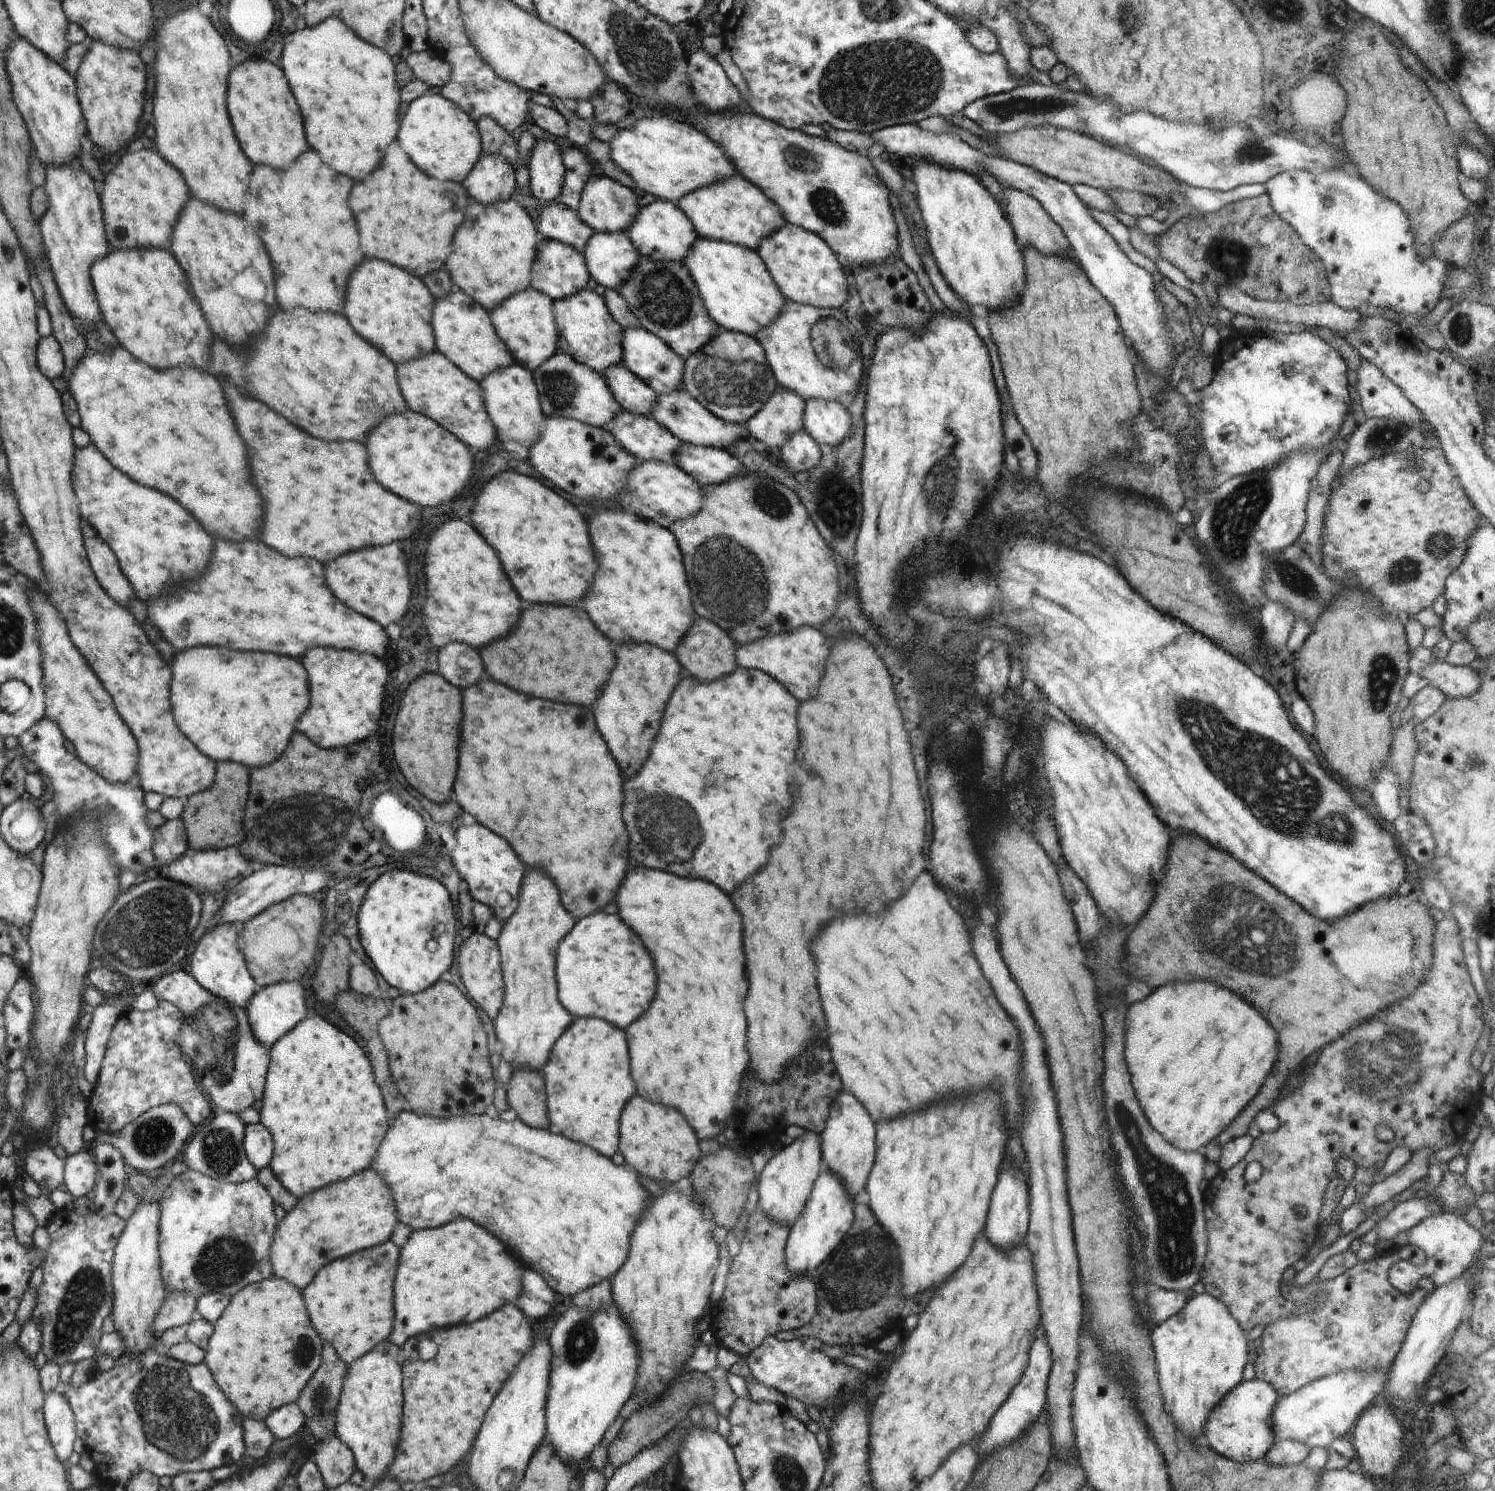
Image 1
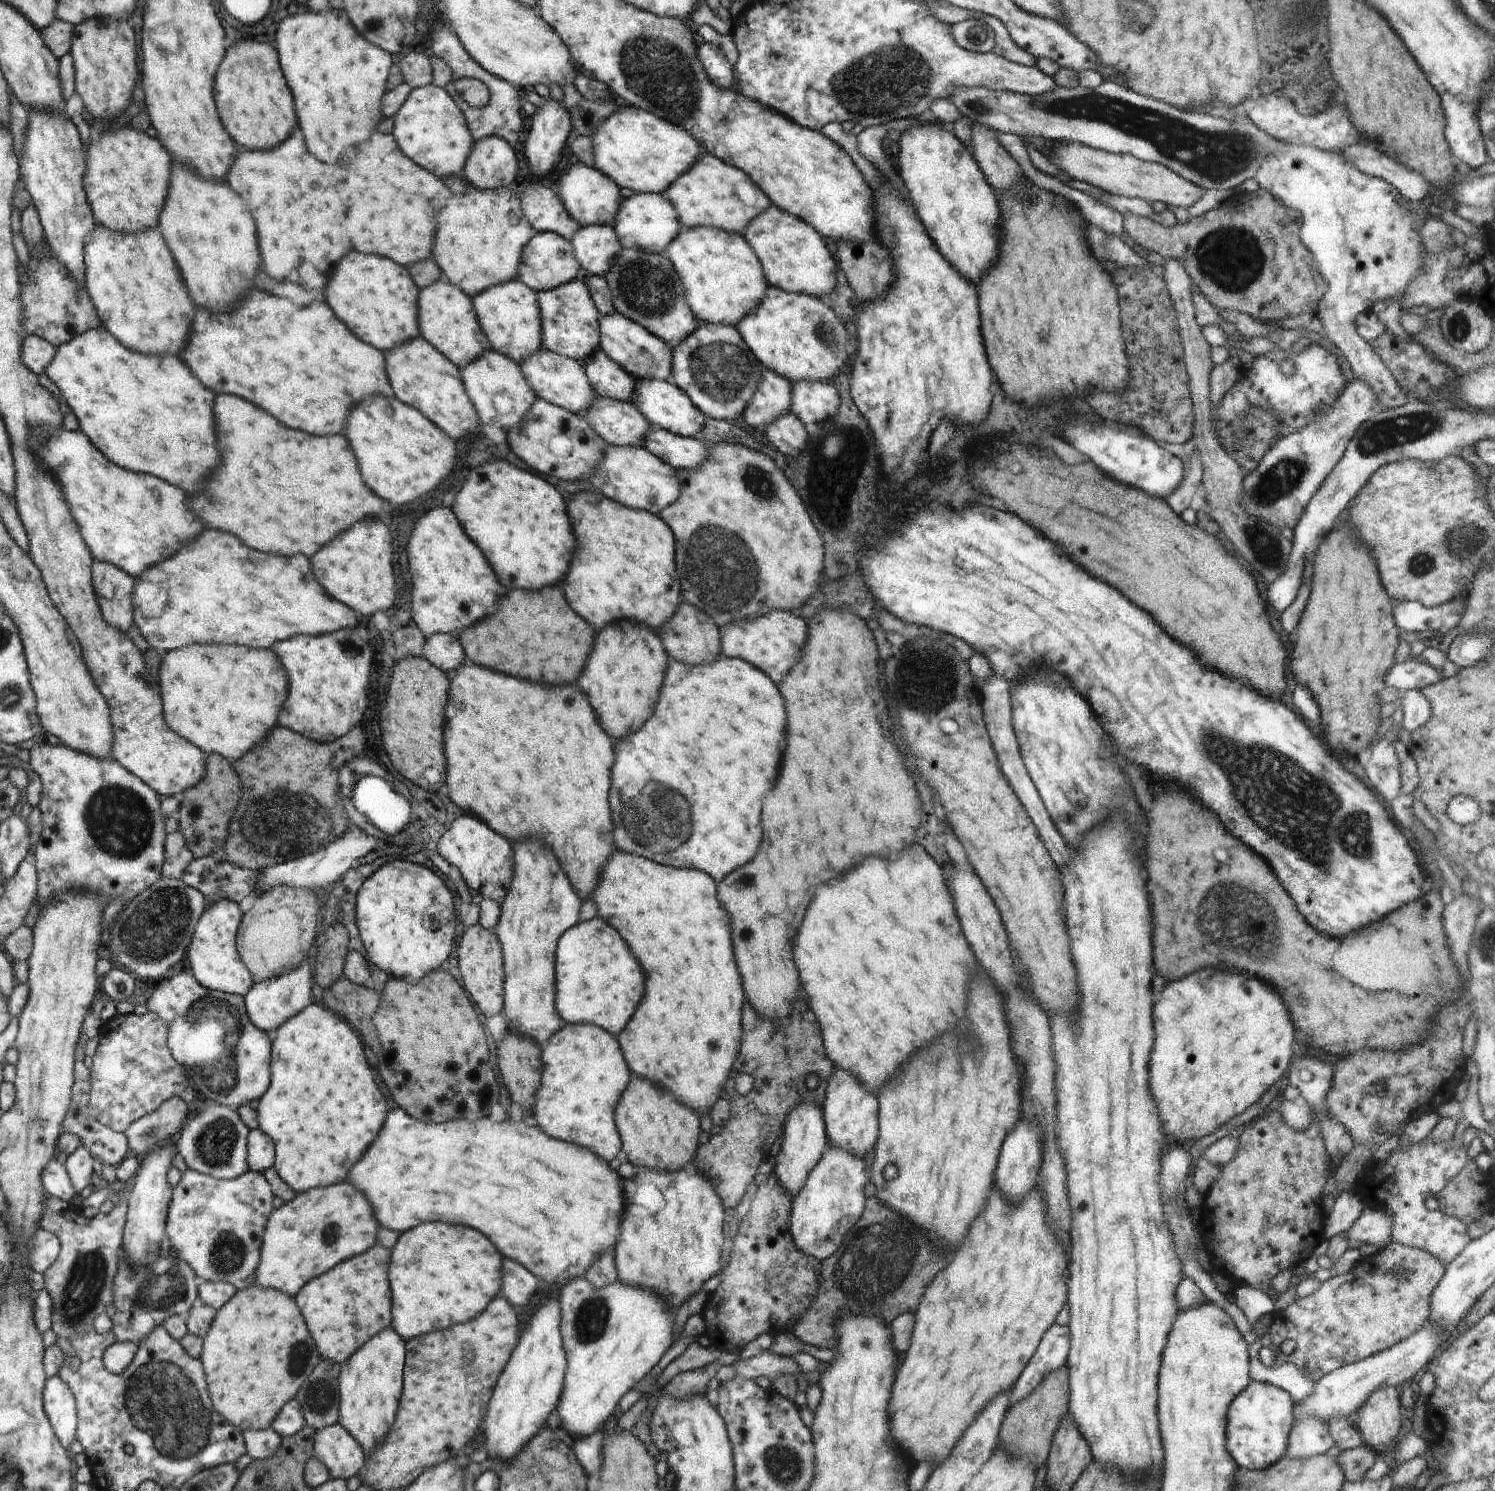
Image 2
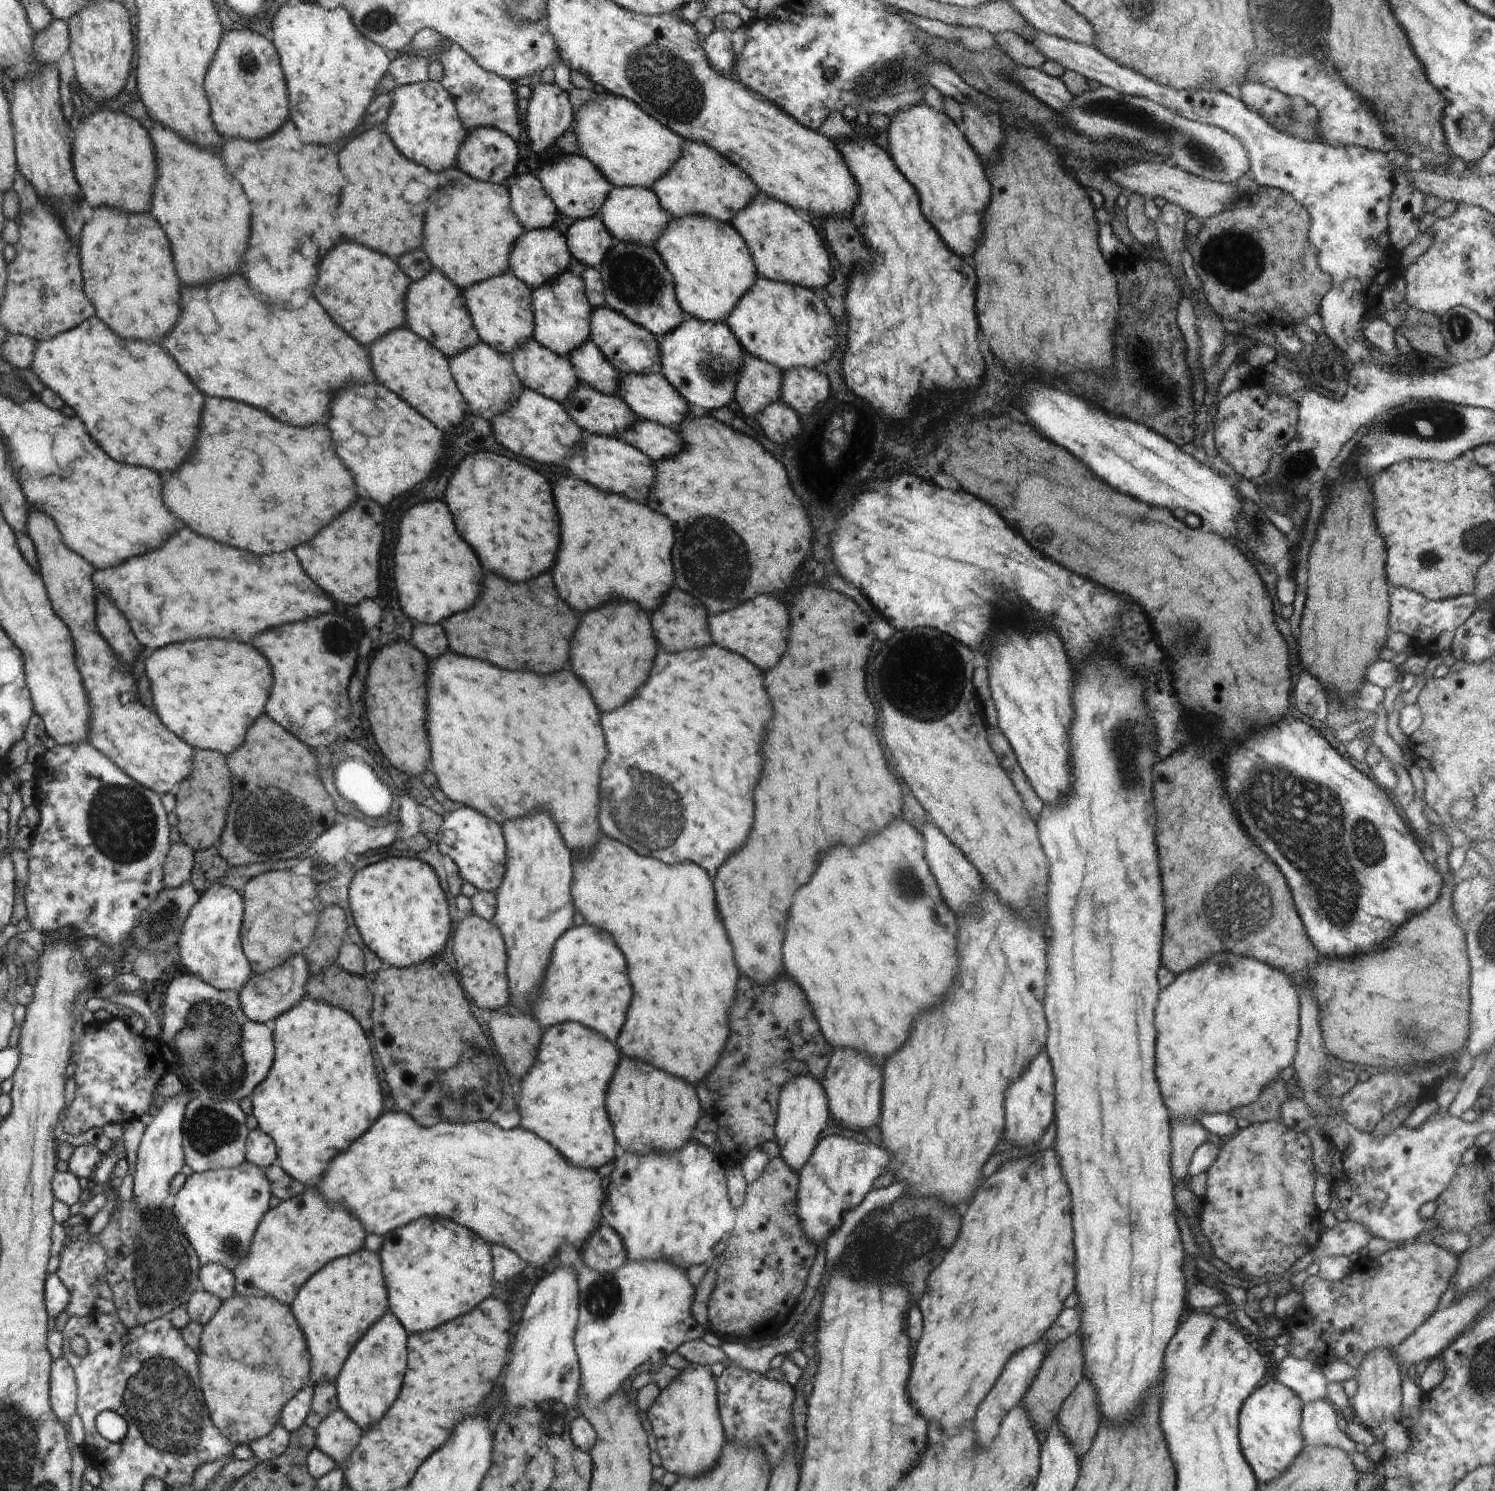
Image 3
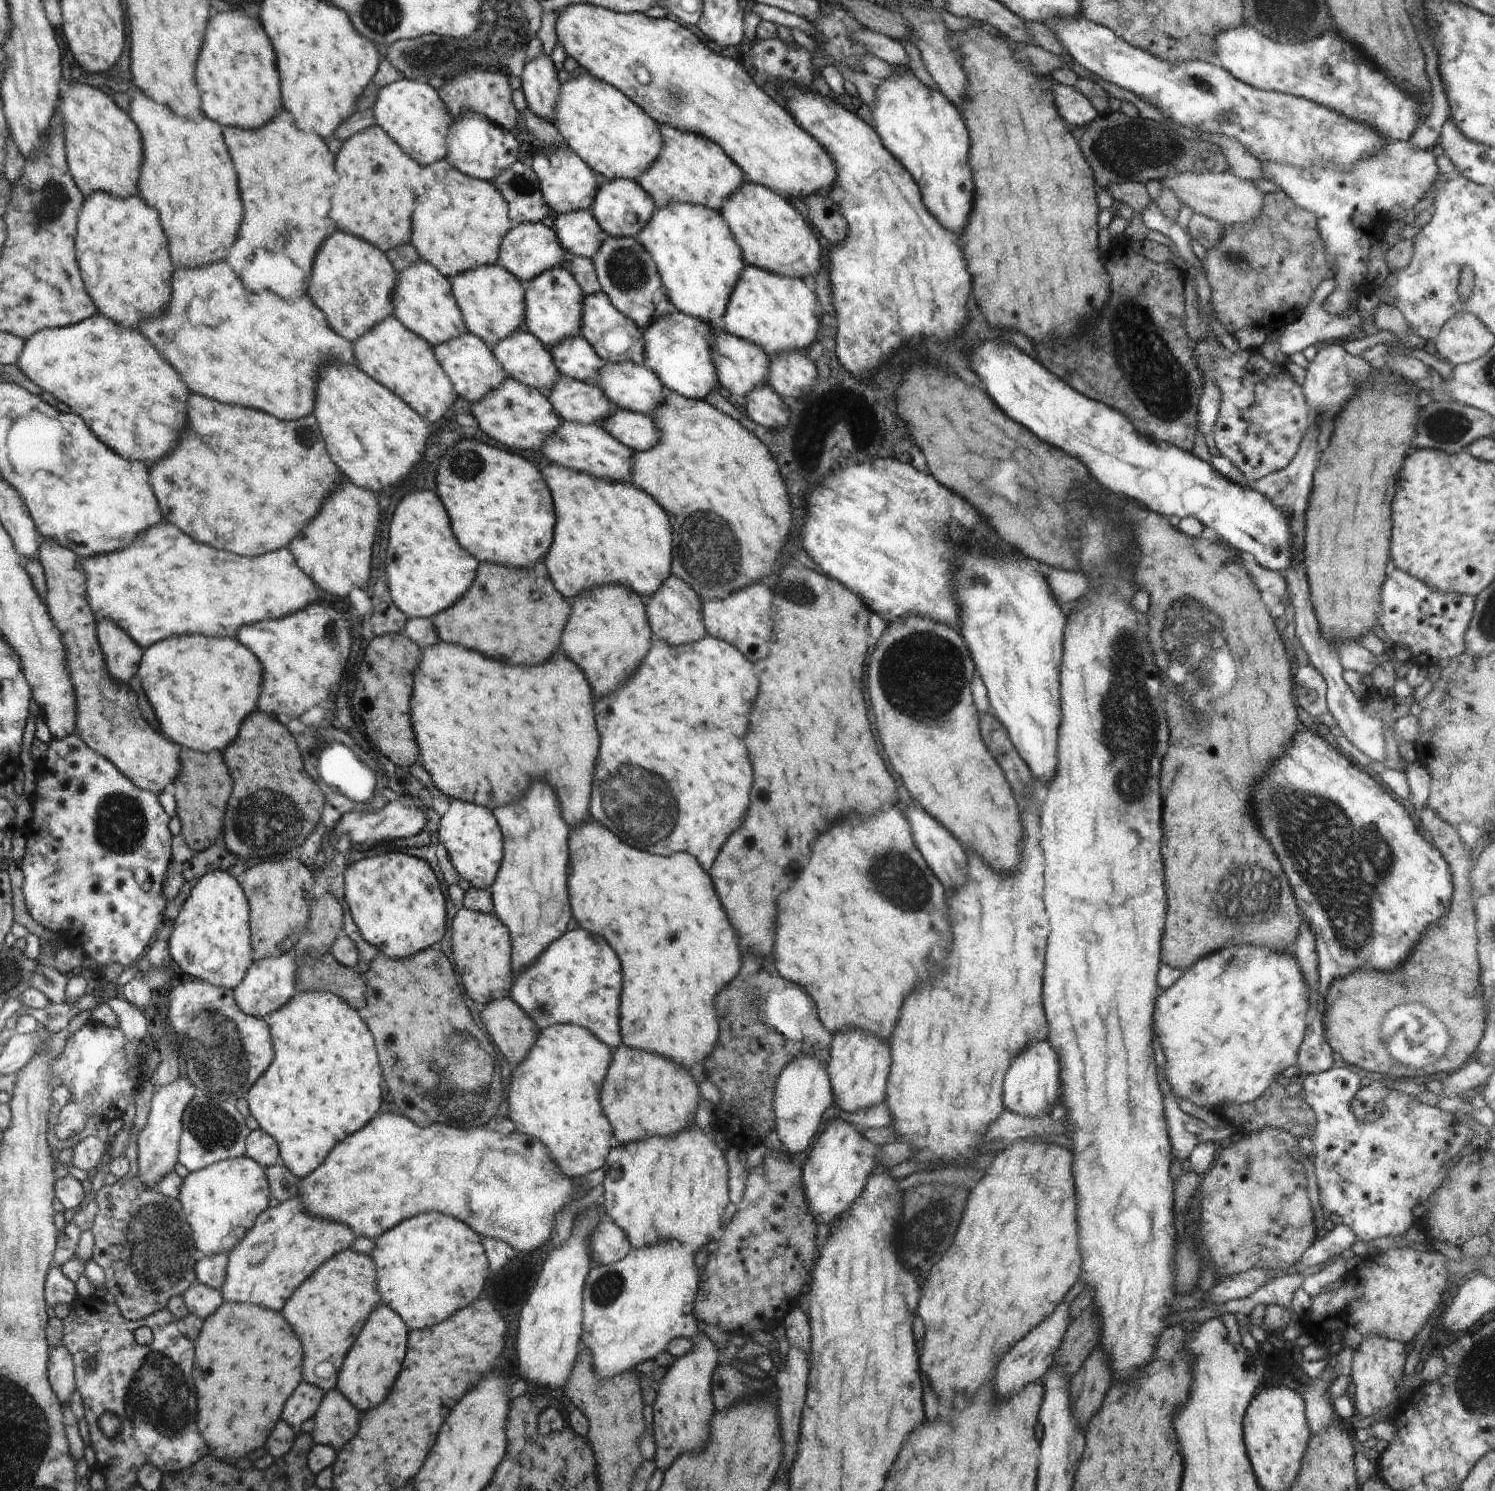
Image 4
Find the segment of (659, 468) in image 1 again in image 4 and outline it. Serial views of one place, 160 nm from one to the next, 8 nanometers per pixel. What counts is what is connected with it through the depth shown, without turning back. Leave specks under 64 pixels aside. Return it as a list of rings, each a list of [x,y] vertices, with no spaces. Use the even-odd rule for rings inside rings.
[[[563,421],[555,435],[547,436],[547,442],[540,448],[550,463],[603,477],[604,480],[620,480],[632,483],[632,472],[635,471],[634,450],[611,435],[597,424],[578,424]]]

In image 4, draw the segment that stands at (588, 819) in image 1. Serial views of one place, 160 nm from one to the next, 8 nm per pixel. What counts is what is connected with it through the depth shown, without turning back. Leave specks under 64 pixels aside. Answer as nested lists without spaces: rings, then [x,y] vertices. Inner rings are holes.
[[[440,641],[432,646],[426,646],[419,666],[415,668],[414,694],[411,696],[411,723],[416,730],[416,736],[420,736],[420,752],[424,752],[424,756],[422,756],[424,767],[438,790],[446,797],[474,803],[490,810],[522,800],[520,796],[524,796],[528,792],[532,782],[546,780],[548,784],[552,784],[552,788],[556,788],[556,792],[560,792],[560,804],[564,804],[564,820],[568,820],[568,824],[572,824],[572,826],[584,824],[588,818],[594,766],[596,766],[598,748],[600,748],[600,736],[598,736],[596,720],[594,720],[595,708],[592,708],[592,691],[581,668],[576,666],[576,663],[572,664],[562,652],[560,652],[560,664],[550,660],[548,664],[528,668],[528,666],[508,666],[508,664],[502,664],[496,660],[492,662],[492,658],[486,658],[474,650],[466,650],[460,644],[448,644]]]

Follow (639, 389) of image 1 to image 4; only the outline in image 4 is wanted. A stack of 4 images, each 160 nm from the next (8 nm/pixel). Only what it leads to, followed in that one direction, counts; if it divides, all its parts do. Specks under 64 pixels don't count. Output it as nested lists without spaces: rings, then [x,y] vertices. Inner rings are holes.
[[[581,335],[568,336],[550,351],[561,376],[596,385],[604,360]]]

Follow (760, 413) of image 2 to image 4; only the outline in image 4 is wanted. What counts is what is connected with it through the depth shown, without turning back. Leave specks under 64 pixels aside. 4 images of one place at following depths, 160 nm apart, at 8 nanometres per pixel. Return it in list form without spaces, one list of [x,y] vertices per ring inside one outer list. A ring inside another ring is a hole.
[[[722,322],[711,325],[712,327],[712,360],[718,374],[721,390],[730,396],[736,404],[746,403],[746,394],[758,386],[768,385],[769,358],[762,348],[744,338],[733,336],[727,332]]]

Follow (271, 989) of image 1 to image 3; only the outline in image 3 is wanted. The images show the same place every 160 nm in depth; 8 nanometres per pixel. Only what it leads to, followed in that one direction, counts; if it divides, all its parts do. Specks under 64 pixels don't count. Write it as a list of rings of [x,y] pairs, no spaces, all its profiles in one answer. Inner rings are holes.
[[[306,954],[286,959],[281,965],[263,973],[256,973],[239,993],[239,1001],[248,1020],[264,1024],[268,1020],[276,1020],[280,1015],[291,1010],[304,996],[304,984],[308,980]]]

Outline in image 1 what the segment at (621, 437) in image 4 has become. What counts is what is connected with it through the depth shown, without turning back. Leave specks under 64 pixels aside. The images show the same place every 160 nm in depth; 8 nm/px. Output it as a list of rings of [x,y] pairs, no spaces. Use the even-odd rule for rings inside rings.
[[[690,443],[680,445],[674,464],[683,468],[703,488],[727,483],[748,470],[733,451]]]

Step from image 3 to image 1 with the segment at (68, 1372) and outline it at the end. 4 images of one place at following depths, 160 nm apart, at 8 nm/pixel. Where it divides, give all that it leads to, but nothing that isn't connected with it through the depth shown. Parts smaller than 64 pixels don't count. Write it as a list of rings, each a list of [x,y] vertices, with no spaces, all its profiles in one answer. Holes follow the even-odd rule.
[[[59,1391],[48,1393],[47,1402],[43,1404],[46,1414],[46,1425],[52,1448],[60,1462],[69,1463],[74,1443],[77,1441],[75,1433],[75,1416],[66,1400]]]

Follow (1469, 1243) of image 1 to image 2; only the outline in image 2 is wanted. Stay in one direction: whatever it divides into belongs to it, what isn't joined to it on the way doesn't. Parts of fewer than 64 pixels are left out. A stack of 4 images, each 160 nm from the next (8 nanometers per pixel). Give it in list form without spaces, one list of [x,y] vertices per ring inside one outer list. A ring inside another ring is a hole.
[[[1424,1139],[1412,1146],[1408,1152],[1401,1152],[1401,1148],[1398,1146],[1382,1168],[1376,1169],[1374,1161],[1362,1164],[1360,1175],[1353,1188],[1362,1196],[1366,1206],[1391,1214],[1393,1218],[1392,1241],[1429,1252],[1439,1259],[1446,1268],[1471,1241],[1468,1233],[1466,1233],[1467,1226],[1457,1218],[1445,1215],[1439,1210],[1429,1211],[1424,1206],[1424,1202],[1429,1196],[1435,1196],[1437,1192],[1440,1192],[1448,1184],[1448,1181],[1452,1180],[1464,1168],[1468,1162],[1466,1149],[1464,1146],[1456,1146],[1452,1139],[1440,1144]]]

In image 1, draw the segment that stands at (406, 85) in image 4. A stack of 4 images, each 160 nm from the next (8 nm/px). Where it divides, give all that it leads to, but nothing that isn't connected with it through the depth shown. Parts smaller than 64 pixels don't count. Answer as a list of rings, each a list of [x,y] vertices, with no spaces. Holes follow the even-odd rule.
[[[422,95],[414,99],[404,116],[403,123],[400,124],[400,144],[404,144],[404,152],[428,172],[428,176],[436,176],[438,180],[454,180],[462,182],[478,165],[480,158],[483,156],[482,133],[478,125],[470,117],[470,114],[464,112],[459,105],[454,104],[451,100],[438,95]]]

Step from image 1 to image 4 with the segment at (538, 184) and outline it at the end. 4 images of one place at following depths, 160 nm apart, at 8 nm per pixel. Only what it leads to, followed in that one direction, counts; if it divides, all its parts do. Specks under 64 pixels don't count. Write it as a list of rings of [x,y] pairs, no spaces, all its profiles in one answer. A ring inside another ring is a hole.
[[[541,54],[528,62],[520,79],[528,108],[542,120],[553,122],[556,108],[559,108],[561,83],[558,82],[550,56]]]

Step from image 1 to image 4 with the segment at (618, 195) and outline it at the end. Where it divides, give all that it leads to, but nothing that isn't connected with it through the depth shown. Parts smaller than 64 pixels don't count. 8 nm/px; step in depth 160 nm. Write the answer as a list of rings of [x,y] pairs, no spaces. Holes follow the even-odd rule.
[[[558,144],[550,146],[548,150],[535,152],[532,161],[532,170],[538,176],[541,192],[546,206],[558,214],[576,210],[589,210],[595,203],[596,192],[600,184],[604,183],[604,176],[580,160],[568,145]]]

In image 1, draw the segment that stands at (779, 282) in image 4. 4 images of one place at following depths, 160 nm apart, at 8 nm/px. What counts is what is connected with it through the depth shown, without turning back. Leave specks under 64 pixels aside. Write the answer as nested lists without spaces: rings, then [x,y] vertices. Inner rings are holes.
[[[787,300],[777,320],[761,328],[754,337],[765,350],[765,357],[777,384],[794,391],[805,401],[822,399],[841,404],[844,395],[855,395],[858,392],[862,380],[859,334],[841,309],[821,309]]]

